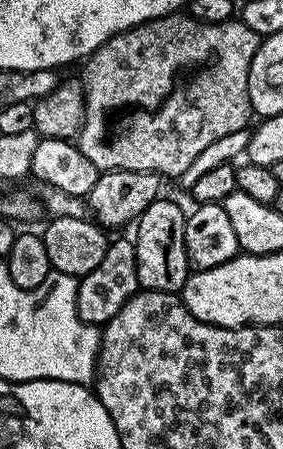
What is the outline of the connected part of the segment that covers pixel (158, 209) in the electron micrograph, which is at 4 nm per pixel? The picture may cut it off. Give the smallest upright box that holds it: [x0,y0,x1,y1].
[134,200,189,293]

